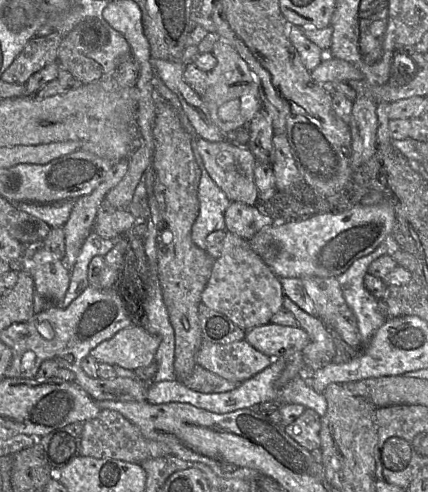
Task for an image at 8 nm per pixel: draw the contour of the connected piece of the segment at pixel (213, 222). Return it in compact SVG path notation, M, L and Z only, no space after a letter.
M193 141L192 150L201 170L198 191L199 213L192 227L192 241L202 250L206 250L206 237L213 231L225 230L224 214L232 203L208 174L202 157Z

